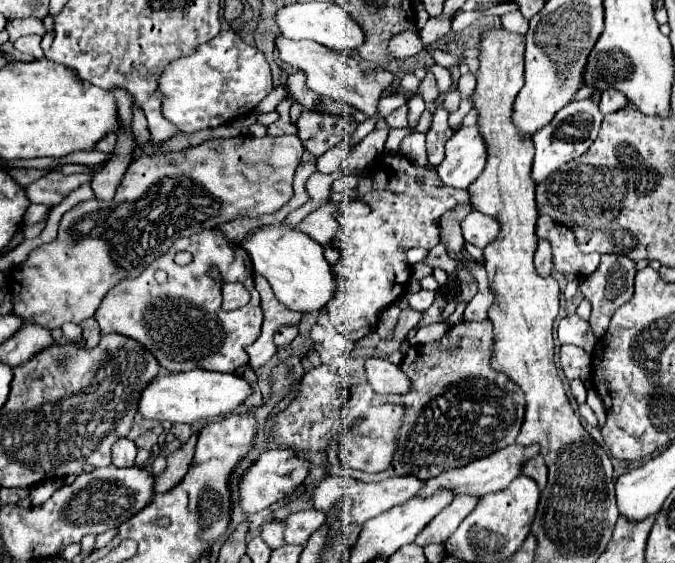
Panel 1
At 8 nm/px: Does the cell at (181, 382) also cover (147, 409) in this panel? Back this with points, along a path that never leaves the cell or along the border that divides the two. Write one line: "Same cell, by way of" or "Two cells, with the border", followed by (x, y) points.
Same cell, by way of (160, 397)

